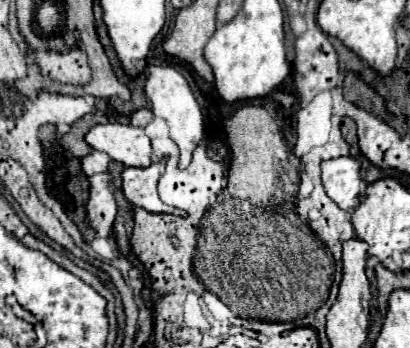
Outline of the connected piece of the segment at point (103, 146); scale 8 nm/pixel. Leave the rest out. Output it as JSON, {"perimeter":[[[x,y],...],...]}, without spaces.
{"perimeter":[[[122,123],[96,125],[86,133],[86,143],[126,167],[148,167],[152,163],[152,145],[142,127]]]}

